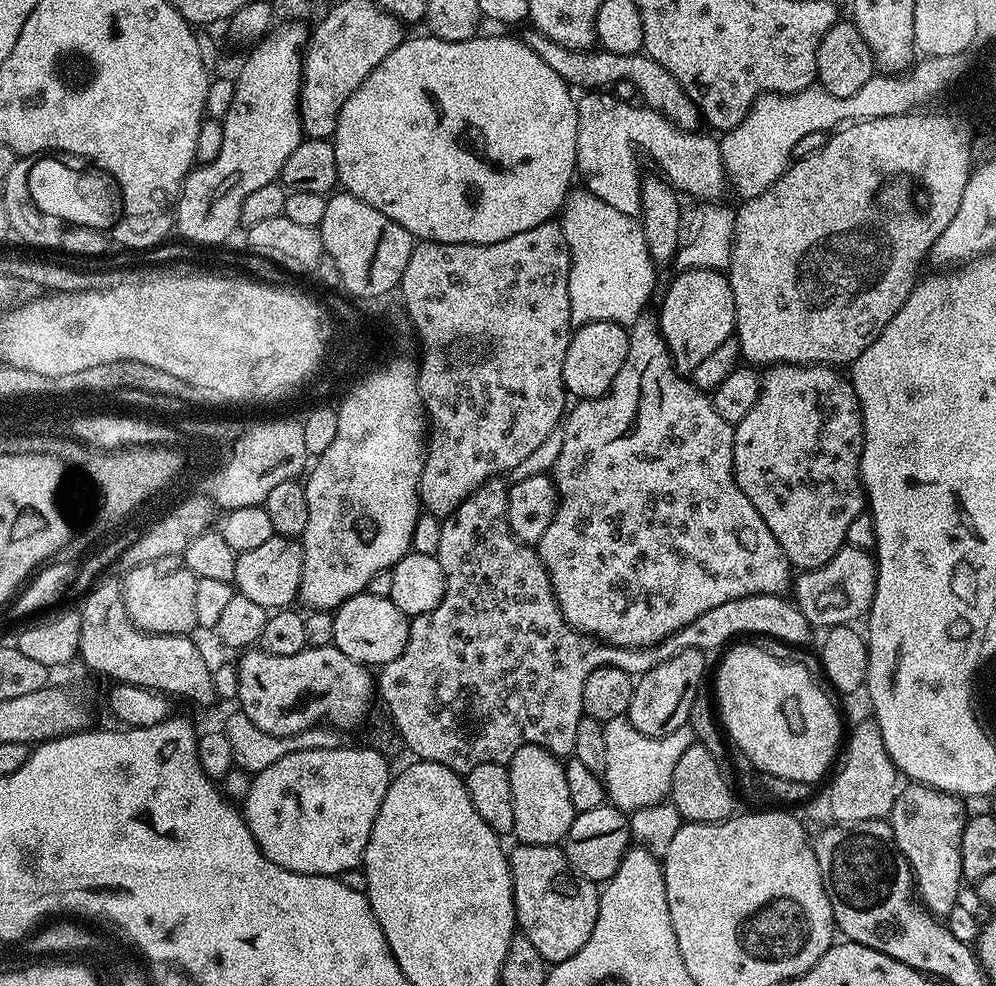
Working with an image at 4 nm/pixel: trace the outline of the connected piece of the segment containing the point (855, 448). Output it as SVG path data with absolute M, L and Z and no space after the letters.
M778 364L769 367L760 381L758 402L734 428L736 481L750 498L754 510L778 538L789 565L800 570L822 567L846 544L850 522L865 511L864 483L860 481L860 447L864 427L860 403L851 379L827 364Z

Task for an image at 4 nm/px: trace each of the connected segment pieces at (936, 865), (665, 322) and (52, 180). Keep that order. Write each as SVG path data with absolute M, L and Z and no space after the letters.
M915 782L901 787L896 794L896 801L890 813L890 823L894 842L898 842L898 850L906 858L912 871L912 878L917 897L921 904L937 918L946 918L950 910L954 910L961 903L960 884L964 880L962 870L962 834L966 823L964 816L965 801L959 796L952 796L948 792L939 792L937 788L927 788L924 784Z
M686 269L672 280L658 311L660 333L672 355L672 364L681 374L691 374L722 342L733 339L736 331L734 294L723 271Z
M54 156L39 157L28 178L30 196L35 206L44 213L61 218L76 227L111 231L123 215L123 196L112 176L99 170L78 170Z

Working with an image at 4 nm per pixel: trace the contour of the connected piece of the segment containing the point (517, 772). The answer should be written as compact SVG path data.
M523 744L506 767L514 806L512 836L521 844L559 845L577 814L570 802L561 757L537 744Z

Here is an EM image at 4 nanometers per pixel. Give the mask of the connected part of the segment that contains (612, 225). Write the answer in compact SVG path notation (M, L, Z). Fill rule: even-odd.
M587 190L576 191L569 191L568 198L564 202L562 215L558 220L560 229L564 231L564 237L571 254L570 277L567 279L567 286L569 287L570 316L573 327L577 328L594 321L614 321L625 326L631 325L637 317L645 313L647 309L645 306L649 302L656 286L656 271L658 271L655 260L649 254L649 246L644 237L642 226L636 216L627 216L622 214L622 210L614 210L614 206L606 206L606 202L602 202L602 198L598 198L594 193Z

